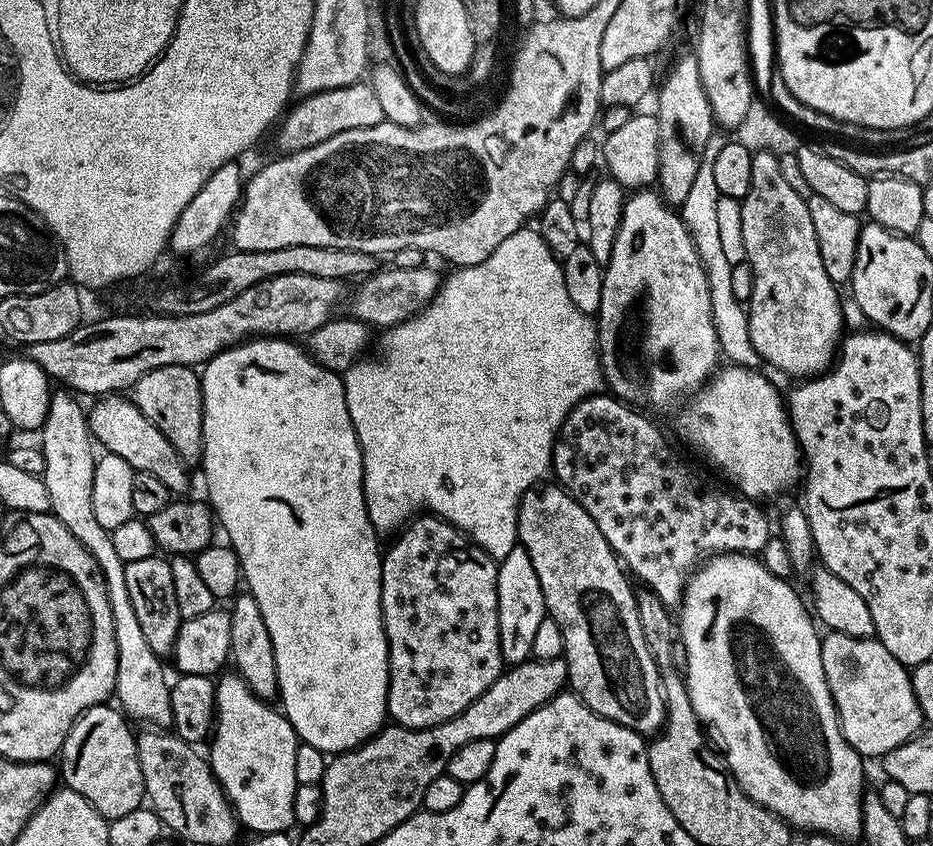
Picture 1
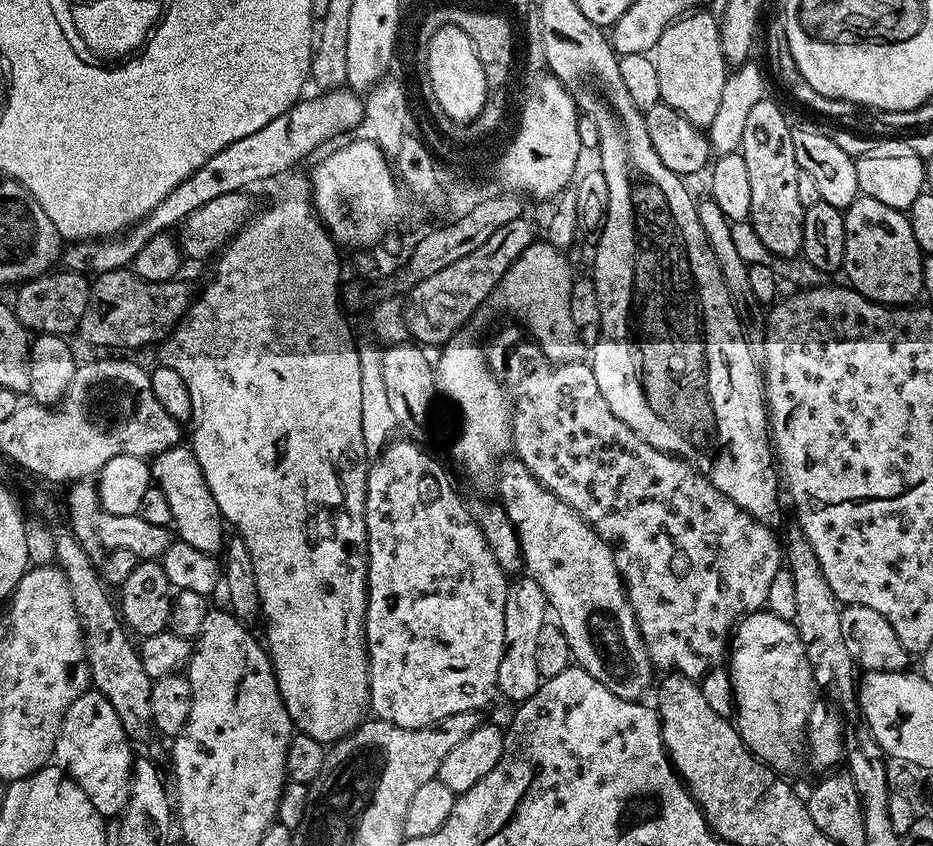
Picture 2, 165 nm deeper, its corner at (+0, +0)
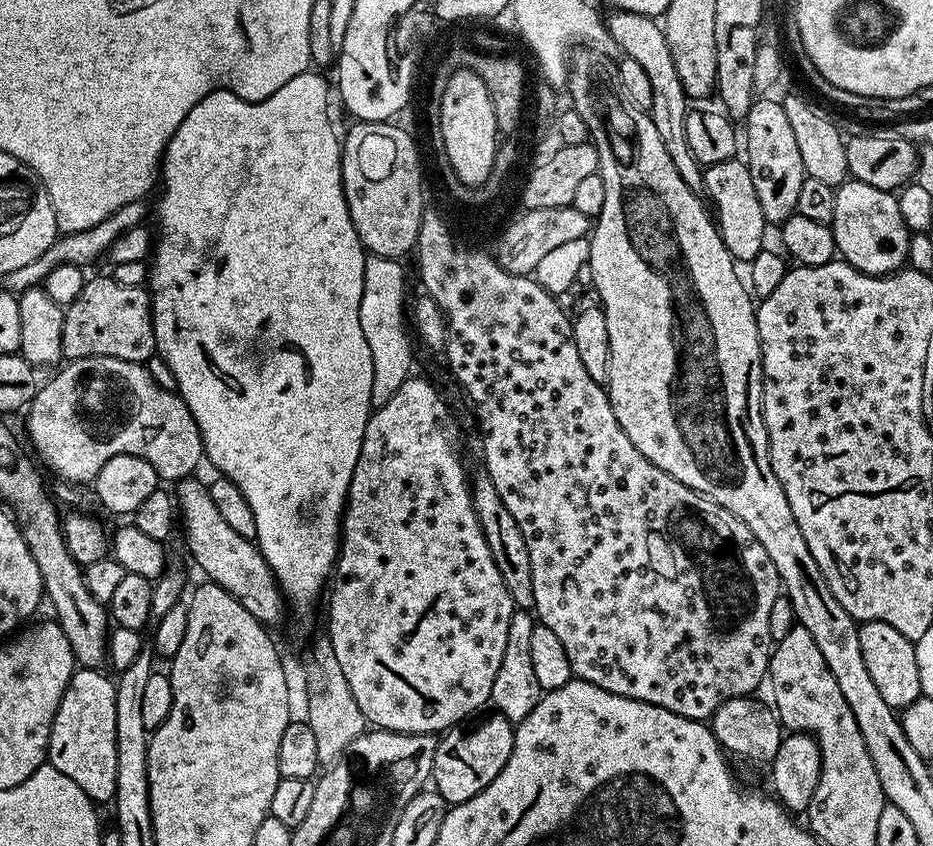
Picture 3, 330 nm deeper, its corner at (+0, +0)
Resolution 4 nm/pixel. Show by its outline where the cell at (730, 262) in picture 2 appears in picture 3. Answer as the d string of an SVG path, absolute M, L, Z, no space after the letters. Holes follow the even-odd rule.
M615 10L607 13L606 23L608 33L614 38L617 49L624 56L634 58L634 62L638 62L638 66L646 70L646 78L654 94L646 111L658 130L658 138L662 138L662 146L666 146L666 154L670 154L674 162L674 170L682 174L682 182L686 182L686 186L690 186L692 192L703 193L704 168L694 158L686 142L685 120L690 110L690 98L682 90L678 72L674 70L674 60L670 58L670 46L666 46L663 27L653 17Z

